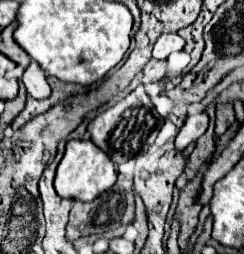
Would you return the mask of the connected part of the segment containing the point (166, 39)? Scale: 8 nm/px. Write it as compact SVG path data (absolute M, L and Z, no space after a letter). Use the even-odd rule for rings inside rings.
M161 34L153 46L153 58L167 60L171 52L177 52L183 48L183 38L179 34Z

